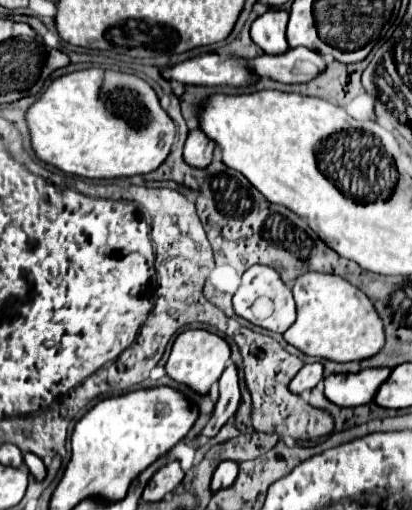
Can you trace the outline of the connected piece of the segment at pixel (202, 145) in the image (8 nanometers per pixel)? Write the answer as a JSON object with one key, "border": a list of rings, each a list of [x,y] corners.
{"border":[[[195,127],[193,131],[189,131],[183,157],[191,167],[209,167],[213,149],[215,149],[215,143],[199,127]]]}

